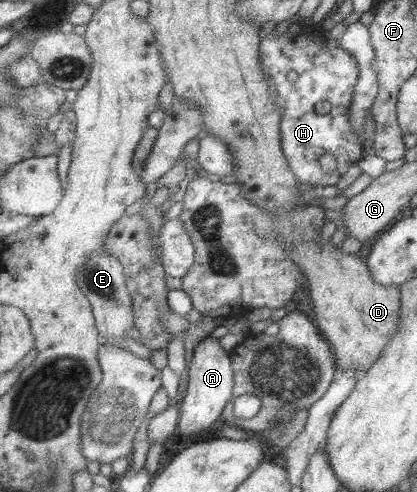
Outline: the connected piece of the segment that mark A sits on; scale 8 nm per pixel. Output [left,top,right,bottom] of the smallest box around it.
[178,336,235,435]

